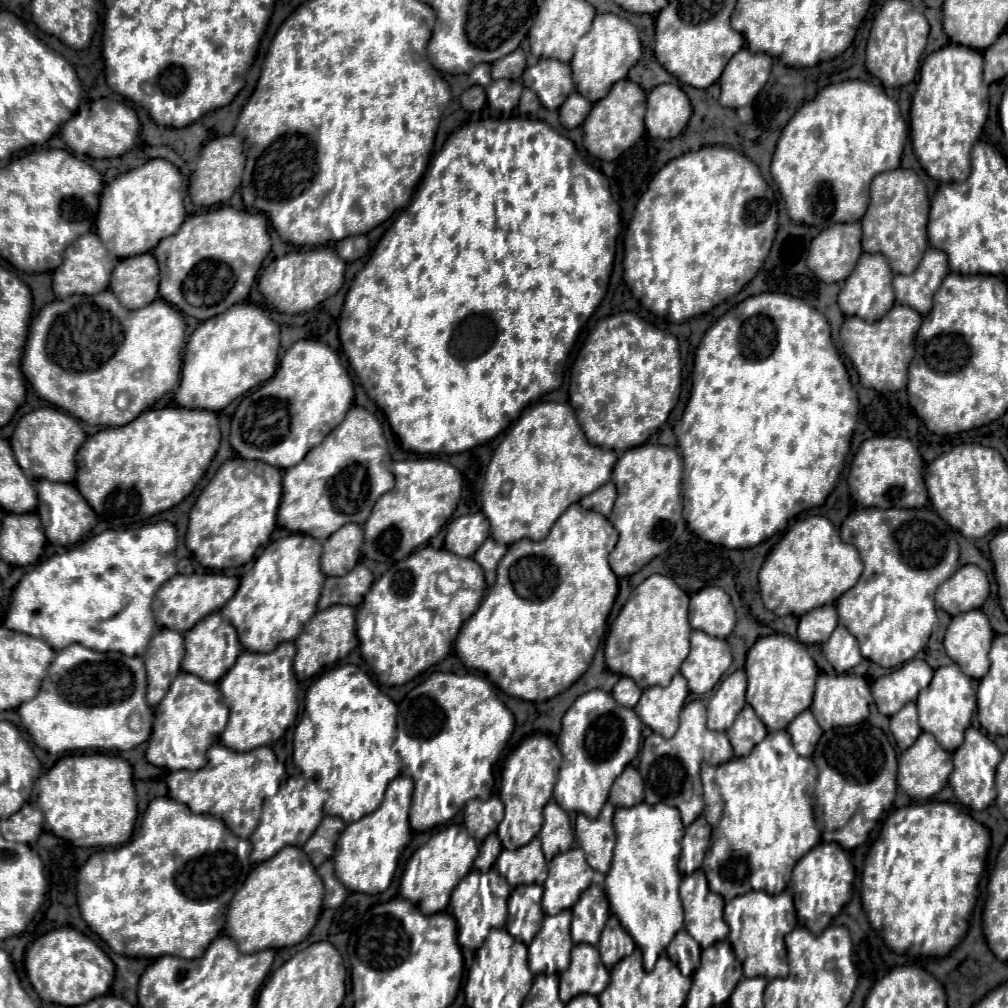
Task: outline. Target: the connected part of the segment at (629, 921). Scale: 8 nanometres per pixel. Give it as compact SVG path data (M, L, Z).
M642 802L634 808L616 808L614 830L616 846L612 866L604 878L604 890L612 912L642 950L644 968L650 972L674 934L682 930L684 918L678 896L678 856L682 850L680 842L684 826L676 808L666 804L648 806Z

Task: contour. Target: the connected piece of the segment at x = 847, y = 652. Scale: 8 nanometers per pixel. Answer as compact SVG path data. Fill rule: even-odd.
M838 626L838 628L832 632L830 640L822 646L822 652L824 652L826 660L834 666L834 670L836 670L838 674L848 672L850 668L854 668L856 664L862 662L858 642L856 642L854 636L852 636L846 628L842 628L842 626Z

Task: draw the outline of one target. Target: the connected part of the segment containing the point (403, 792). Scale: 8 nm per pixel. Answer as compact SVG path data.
M408 776L394 778L386 788L380 808L356 822L350 822L342 836L338 838L334 852L336 876L350 892L380 894L390 886L398 866L398 856L412 838L412 830L408 824L412 792L414 792L412 778Z

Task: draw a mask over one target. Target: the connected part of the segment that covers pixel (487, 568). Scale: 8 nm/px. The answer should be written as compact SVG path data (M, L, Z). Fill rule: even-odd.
M488 538L482 548L478 548L478 552L474 554L474 560L482 566L484 576L486 576L486 584L492 586L496 580L496 566L500 562L500 558L506 554L508 546L498 544L494 538Z

